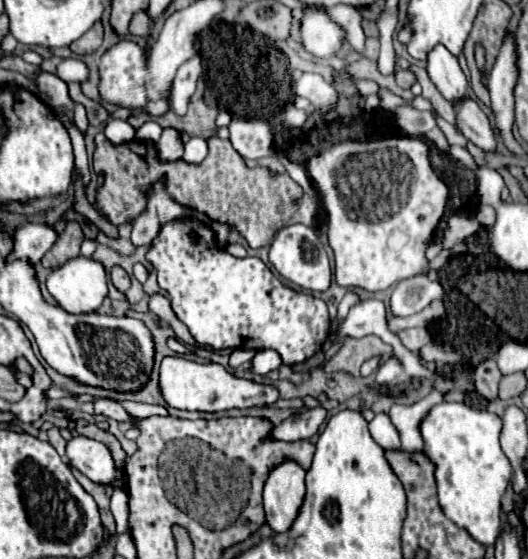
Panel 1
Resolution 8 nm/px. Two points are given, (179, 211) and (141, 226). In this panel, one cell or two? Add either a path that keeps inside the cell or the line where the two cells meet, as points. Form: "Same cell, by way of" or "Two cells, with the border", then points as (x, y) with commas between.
Same cell, by way of (153, 202), (146, 219)

